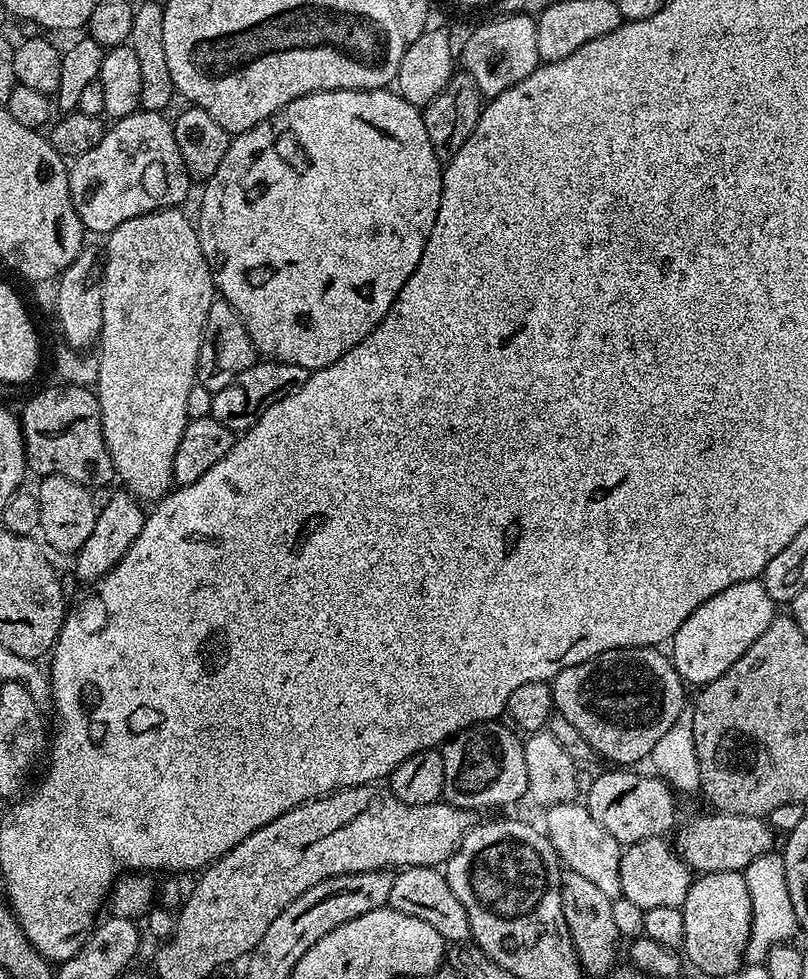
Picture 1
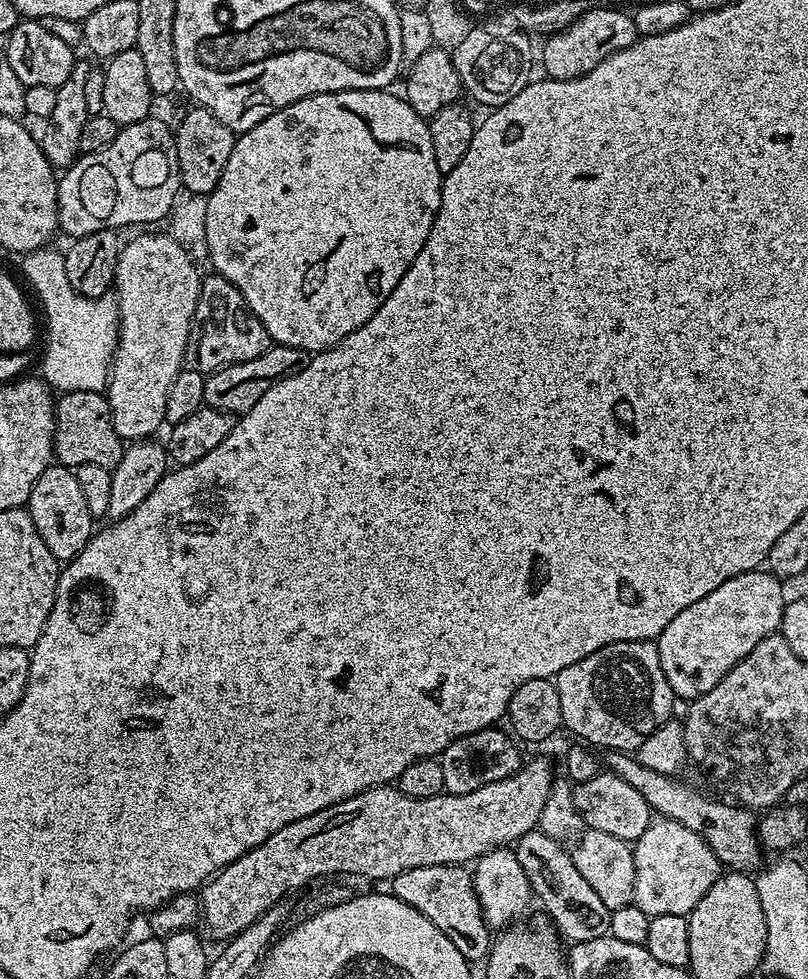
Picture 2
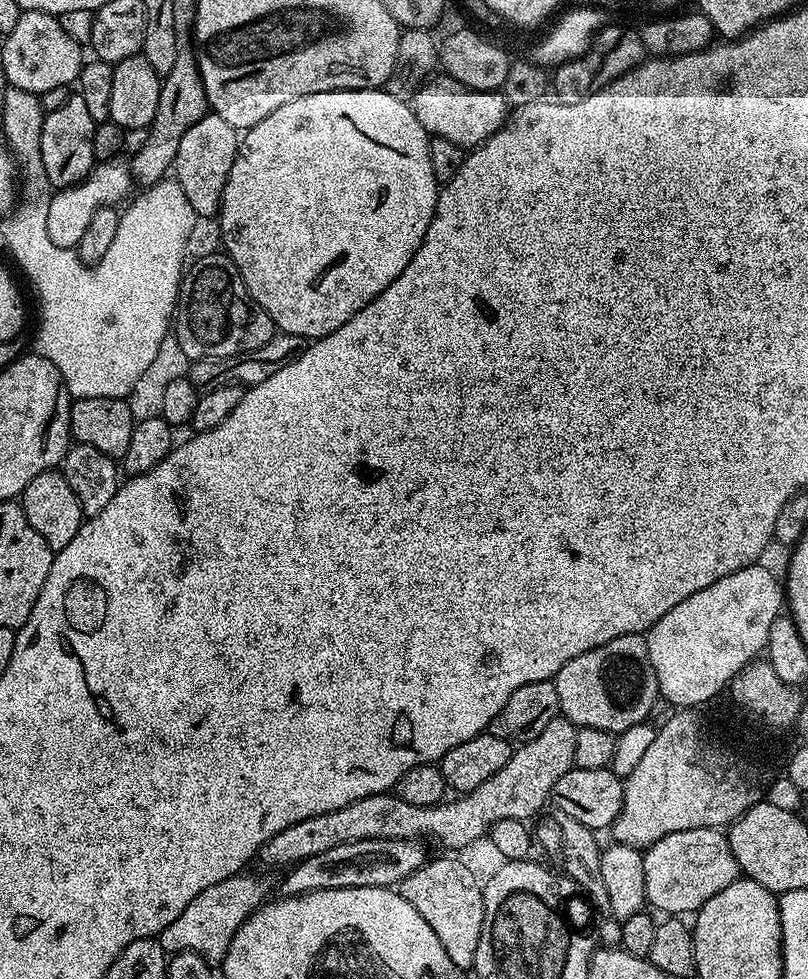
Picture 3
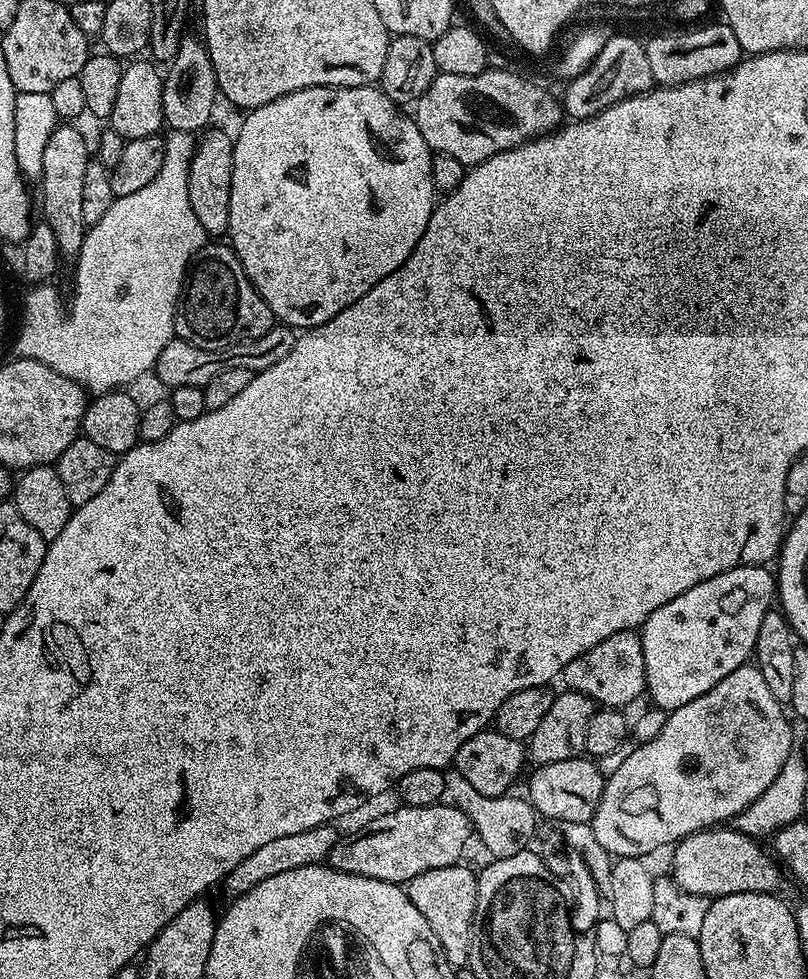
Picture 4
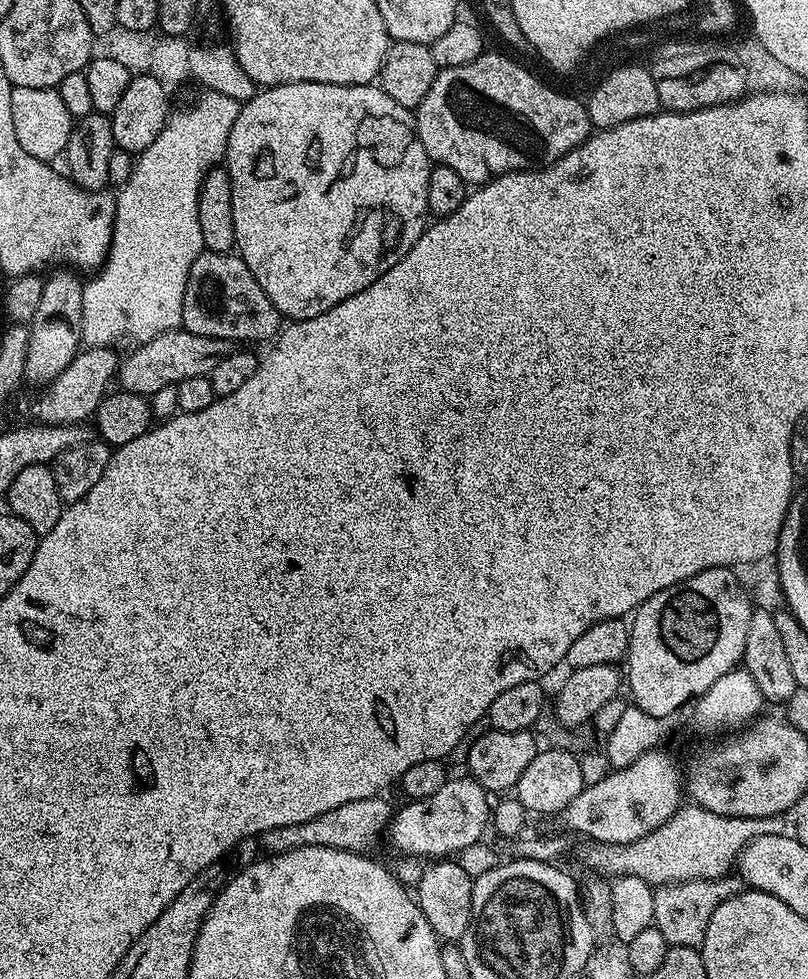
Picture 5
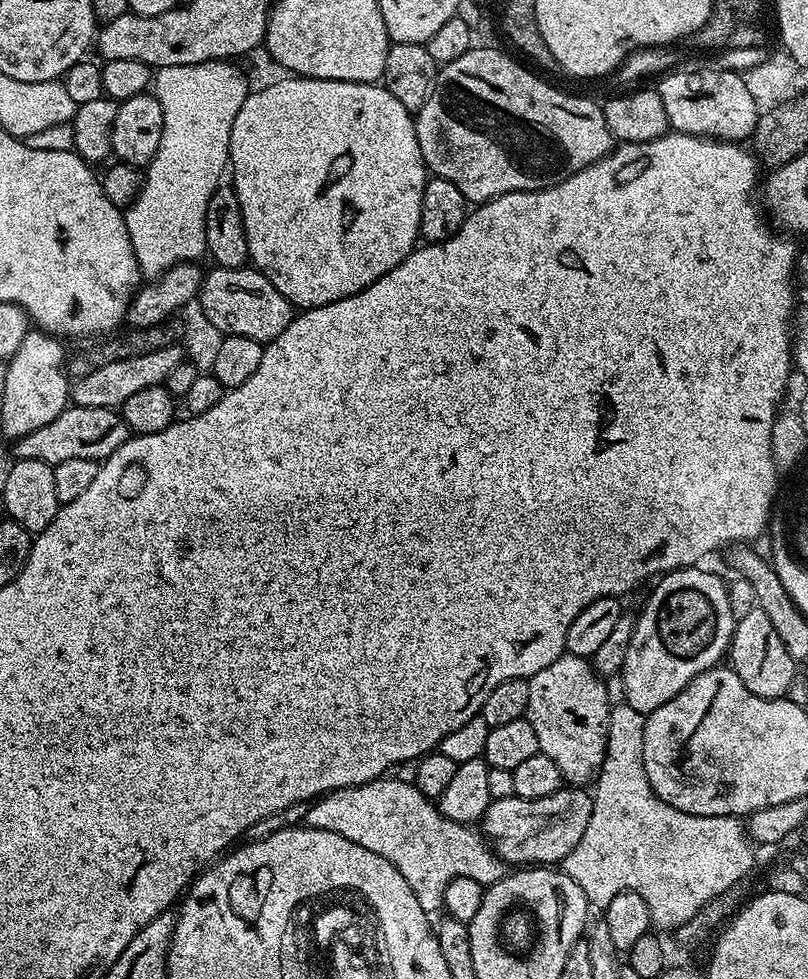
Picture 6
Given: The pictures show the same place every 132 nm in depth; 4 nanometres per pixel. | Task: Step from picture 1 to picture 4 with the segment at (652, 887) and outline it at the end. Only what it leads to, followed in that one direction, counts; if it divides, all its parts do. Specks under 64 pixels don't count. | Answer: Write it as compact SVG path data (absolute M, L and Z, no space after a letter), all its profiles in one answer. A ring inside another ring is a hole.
M713 826L705 828L703 832L692 832L677 841L673 847L672 879L684 891L709 898L729 896L730 894L746 894L747 892L775 893L776 887L780 884L780 872L782 876L781 865L767 851L764 853L756 844L759 843L753 837L747 836L745 832L736 831L735 827L732 826Z

